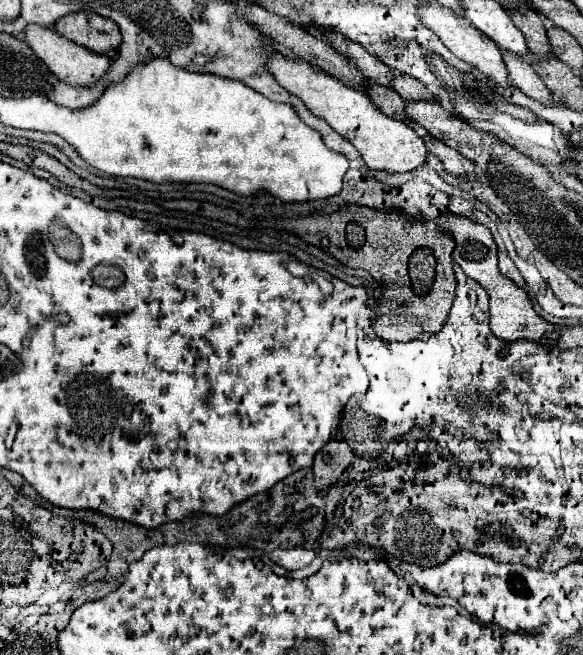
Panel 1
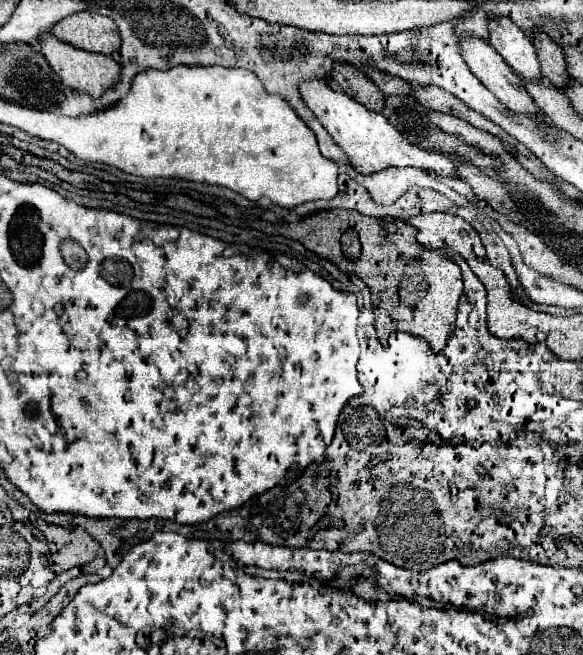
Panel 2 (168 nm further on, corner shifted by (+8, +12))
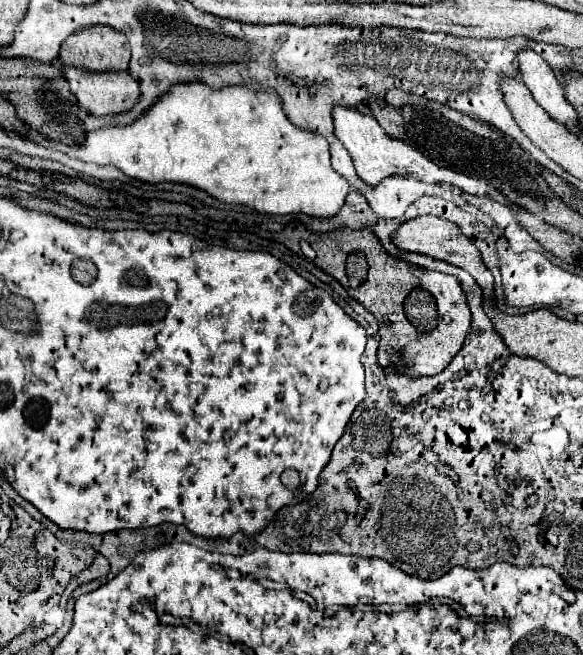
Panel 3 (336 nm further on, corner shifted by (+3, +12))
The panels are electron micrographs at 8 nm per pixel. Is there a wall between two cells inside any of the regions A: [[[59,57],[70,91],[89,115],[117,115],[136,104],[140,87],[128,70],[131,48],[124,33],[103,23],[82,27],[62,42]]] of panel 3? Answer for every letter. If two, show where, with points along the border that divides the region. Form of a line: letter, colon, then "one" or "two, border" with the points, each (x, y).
A: two, border (63, 65), (75, 65), (92, 71), (127, 70)

